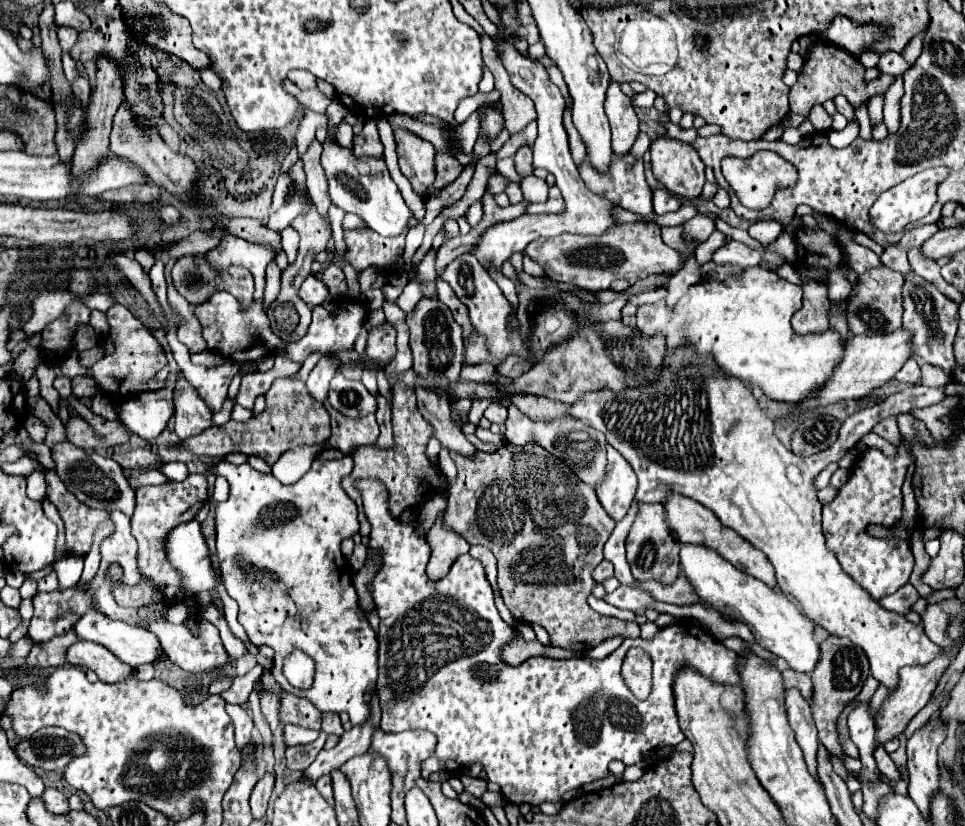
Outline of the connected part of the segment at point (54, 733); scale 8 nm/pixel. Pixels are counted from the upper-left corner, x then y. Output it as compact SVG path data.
M42 728L16 746L16 754L22 762L46 772L62 770L68 760L80 756L80 752L84 752L80 738L62 728Z

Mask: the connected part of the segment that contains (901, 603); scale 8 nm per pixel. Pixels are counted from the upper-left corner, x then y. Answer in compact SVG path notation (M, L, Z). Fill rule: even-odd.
M906 584L904 588L900 588L896 594L890 594L890 596L884 596L880 600L880 604L892 612L898 612L898 614L904 614L910 610L912 602L918 600L918 592L912 588L912 584Z

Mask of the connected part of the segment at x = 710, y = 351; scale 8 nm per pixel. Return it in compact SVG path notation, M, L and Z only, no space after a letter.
M754 266L746 268L740 280L736 278L730 278L726 282L708 280L708 290L706 284L692 286L680 298L674 310L668 310L664 302L652 306L640 306L636 320L638 330L642 330L644 334L664 334L668 350L676 350L680 346L692 346L692 348L696 346L696 352L700 356L712 356L722 372L748 380L750 386L754 384L760 386L768 398L780 402L800 402L814 396L830 380L834 368L844 358L844 346L846 346L846 340L832 328L816 334L804 334L804 336L796 334L792 330L790 318L800 306L802 306L800 286L790 284L772 270Z

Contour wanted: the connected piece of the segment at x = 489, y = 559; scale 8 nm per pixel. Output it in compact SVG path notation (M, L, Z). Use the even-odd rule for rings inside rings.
M472 546L472 548L470 548L470 556L478 558L478 560L482 562L482 566L486 568L488 582L490 582L492 588L496 590L498 586L496 586L496 558L494 558L494 554L492 554L488 548L484 548L484 546Z

